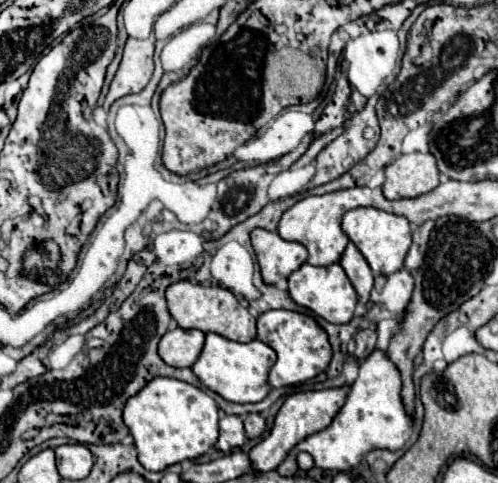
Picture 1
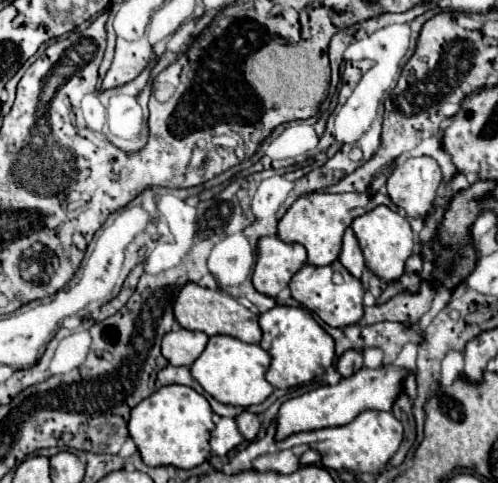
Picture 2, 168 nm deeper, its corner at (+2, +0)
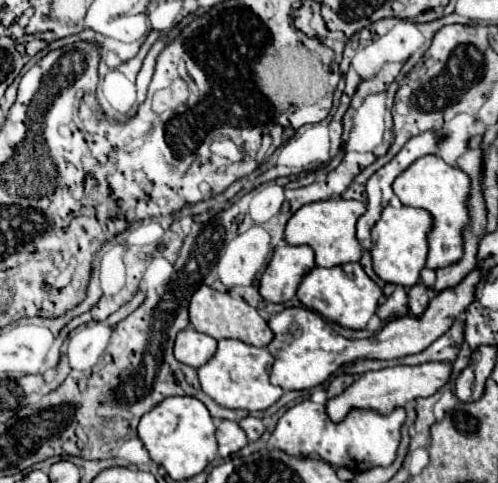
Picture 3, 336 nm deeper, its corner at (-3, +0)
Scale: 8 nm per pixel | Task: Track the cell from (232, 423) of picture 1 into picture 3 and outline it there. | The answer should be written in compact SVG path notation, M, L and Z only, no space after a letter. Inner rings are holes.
M221 421L217 427L217 441L219 441L219 457L229 457L247 445L247 437L243 429L235 421Z

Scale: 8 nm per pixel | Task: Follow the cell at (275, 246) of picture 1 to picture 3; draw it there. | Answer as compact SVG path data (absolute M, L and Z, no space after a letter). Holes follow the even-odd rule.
M279 245L259 281L265 301L285 303L295 297L301 279L315 267L315 255L307 245Z

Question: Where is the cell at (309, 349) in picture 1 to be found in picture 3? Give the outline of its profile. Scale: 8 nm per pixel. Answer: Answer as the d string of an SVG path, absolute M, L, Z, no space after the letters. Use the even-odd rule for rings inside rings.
M473 269L461 283L437 293L423 317L415 319L411 315L391 319L385 323L381 331L377 331L369 339L345 339L343 335L335 333L319 313L305 309L305 307L291 307L285 309L269 319L269 327L275 333L275 339L269 343L269 353L275 357L271 369L271 383L281 387L283 391L303 391L321 385L327 381L341 365L353 363L357 359L399 359L405 355L413 355L429 347L435 339L439 339L455 319L463 315L463 311L475 299L475 287L481 279L481 271Z

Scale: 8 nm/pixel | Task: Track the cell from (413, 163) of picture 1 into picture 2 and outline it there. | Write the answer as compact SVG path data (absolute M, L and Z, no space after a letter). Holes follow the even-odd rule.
M410 157L392 169L386 189L394 205L420 217L432 211L440 183L440 167L432 157Z

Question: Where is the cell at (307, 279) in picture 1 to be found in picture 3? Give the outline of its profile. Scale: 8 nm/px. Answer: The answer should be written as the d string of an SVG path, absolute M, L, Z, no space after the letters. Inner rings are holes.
M345 263L345 265L331 267L331 269L315 267L301 281L299 291L297 291L299 301L307 309L311 309L311 311L319 313L321 317L325 317L341 327L347 327L347 329L365 329L367 321L377 311L381 295L383 295L381 287L367 277L367 273L363 271L363 267L359 263Z

